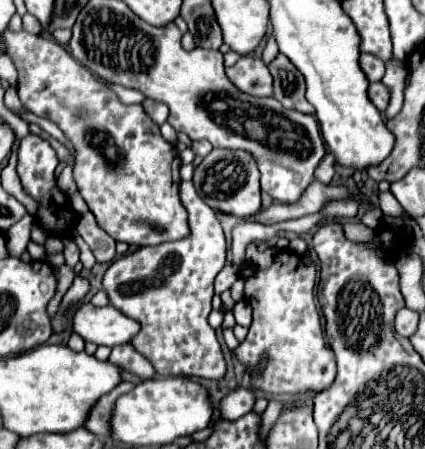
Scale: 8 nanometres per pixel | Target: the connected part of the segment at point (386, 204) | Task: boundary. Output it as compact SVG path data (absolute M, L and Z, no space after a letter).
M379 191L379 207L381 207L383 215L387 215L387 217L403 215L403 207L399 207L399 203L395 203L395 197L391 195L391 191L385 191L385 193Z

